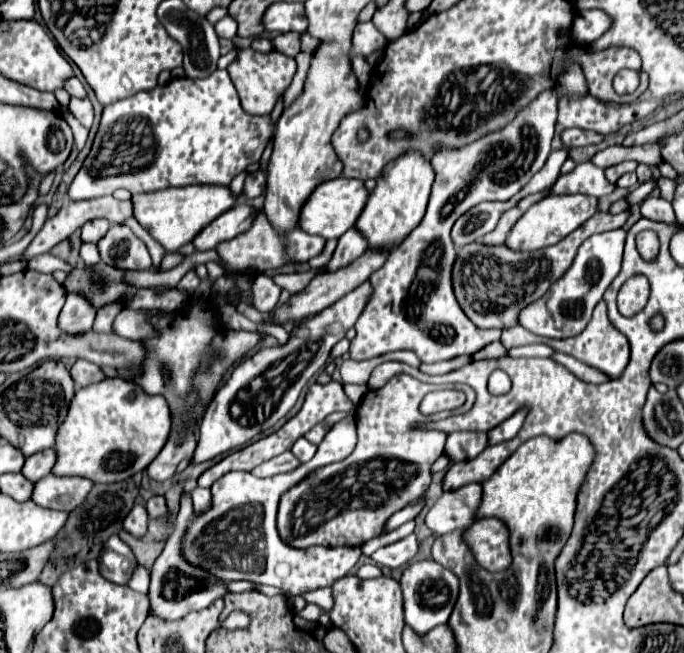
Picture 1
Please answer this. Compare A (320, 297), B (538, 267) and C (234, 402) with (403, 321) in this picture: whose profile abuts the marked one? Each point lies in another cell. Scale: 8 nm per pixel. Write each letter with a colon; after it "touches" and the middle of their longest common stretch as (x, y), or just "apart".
A: touches (381, 266)
B: touches (460, 305)
C: touches (366, 302)

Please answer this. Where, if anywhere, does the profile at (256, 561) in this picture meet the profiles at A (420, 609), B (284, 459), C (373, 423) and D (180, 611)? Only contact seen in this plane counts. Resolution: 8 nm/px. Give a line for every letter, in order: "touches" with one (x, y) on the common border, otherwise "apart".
A: apart
B: touches (275, 474)
C: touches (296, 485)
D: touches (202, 568)

